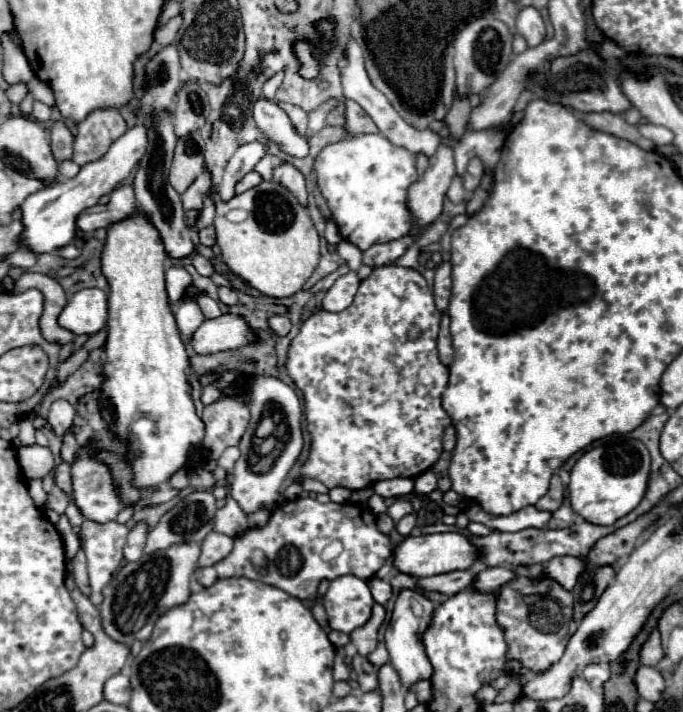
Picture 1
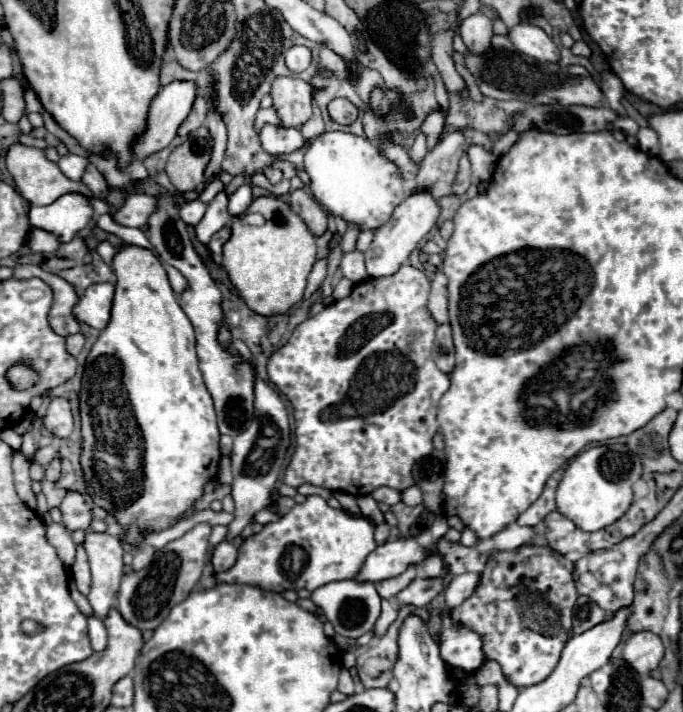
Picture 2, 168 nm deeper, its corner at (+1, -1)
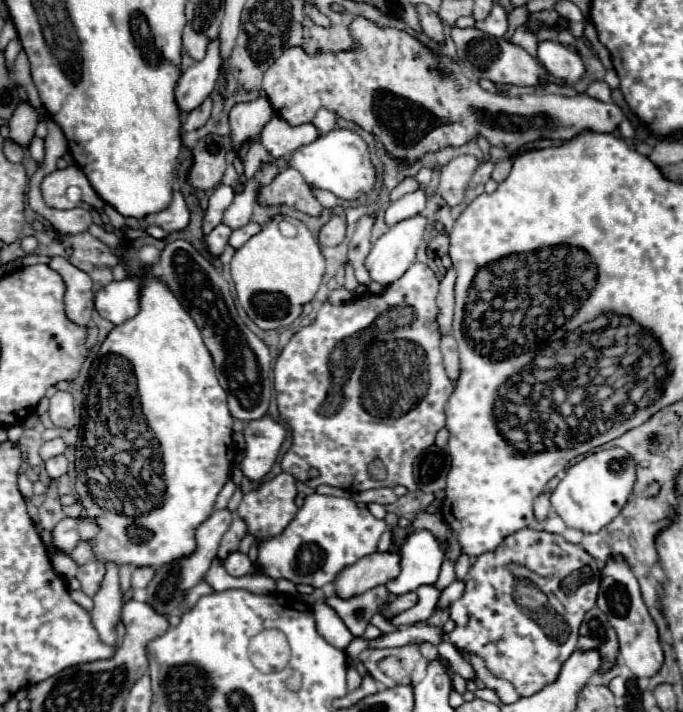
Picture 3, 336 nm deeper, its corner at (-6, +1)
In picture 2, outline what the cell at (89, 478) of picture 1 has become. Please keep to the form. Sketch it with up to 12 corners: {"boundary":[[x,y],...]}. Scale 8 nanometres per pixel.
{"boundary":[[68,493],[60,505],[68,531],[88,529],[90,505],[80,493]]}

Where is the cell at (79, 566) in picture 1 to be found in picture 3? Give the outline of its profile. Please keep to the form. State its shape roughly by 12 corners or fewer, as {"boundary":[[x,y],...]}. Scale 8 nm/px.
{"boundary":[[97,559],[81,565],[77,579],[91,597],[99,591],[105,565]]}

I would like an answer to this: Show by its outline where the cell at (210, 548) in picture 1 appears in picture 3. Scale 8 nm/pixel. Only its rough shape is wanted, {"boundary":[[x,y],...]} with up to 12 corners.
{"boundary":[[241,551],[229,553],[223,565],[235,577],[249,575],[253,563]]}

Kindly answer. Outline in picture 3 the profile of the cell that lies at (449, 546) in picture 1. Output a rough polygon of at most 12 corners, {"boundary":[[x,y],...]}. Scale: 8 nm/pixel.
{"boundary":[[373,553],[335,581],[339,597],[353,597],[395,579],[399,553]]}

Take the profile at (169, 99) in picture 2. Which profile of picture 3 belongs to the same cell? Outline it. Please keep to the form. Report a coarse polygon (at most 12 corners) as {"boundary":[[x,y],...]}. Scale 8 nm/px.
{"boundary":[[219,41],[177,81],[175,101],[191,113],[213,93]]}

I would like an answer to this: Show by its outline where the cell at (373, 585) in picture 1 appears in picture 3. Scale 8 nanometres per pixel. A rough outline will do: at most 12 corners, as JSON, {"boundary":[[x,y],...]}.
{"boundary":[[415,531],[401,545],[401,573],[391,595],[437,581],[443,553],[437,537]]}

